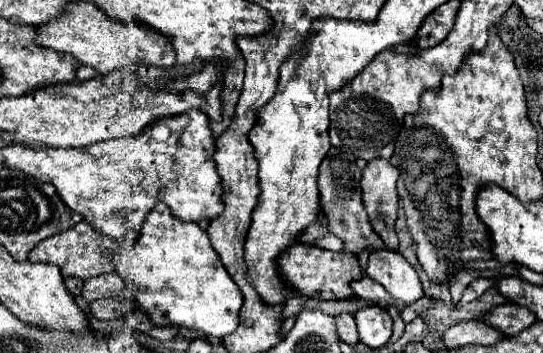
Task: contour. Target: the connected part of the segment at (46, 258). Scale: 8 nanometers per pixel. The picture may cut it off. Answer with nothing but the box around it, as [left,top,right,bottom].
[28,221,118,279]

